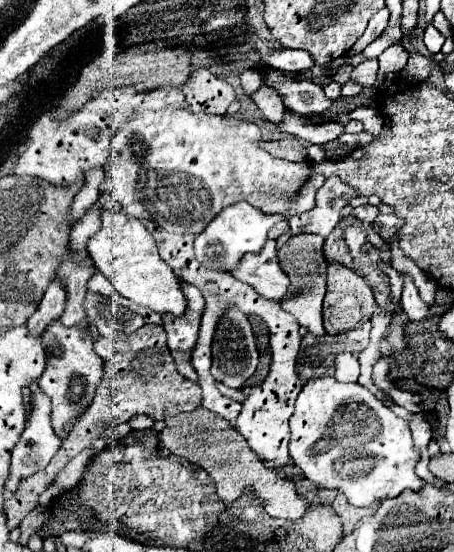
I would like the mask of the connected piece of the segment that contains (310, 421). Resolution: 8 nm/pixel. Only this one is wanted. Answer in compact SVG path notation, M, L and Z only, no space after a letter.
M333 377L307 381L297 397L289 427L289 455L303 477L319 489L345 493L355 507L371 507L405 489L419 491L425 485L415 473L421 453L413 447L409 425L359 383L339 383Z

